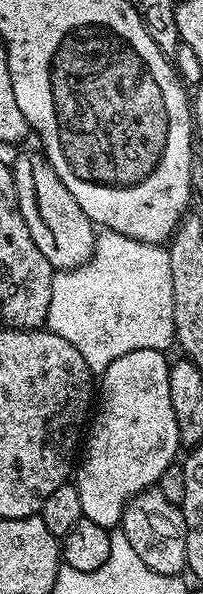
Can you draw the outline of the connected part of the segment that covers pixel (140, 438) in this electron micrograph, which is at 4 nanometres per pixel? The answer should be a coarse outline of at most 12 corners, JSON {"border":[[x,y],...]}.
{"border":[[132,350],[100,380],[76,465],[113,530],[180,450],[171,362]]}

